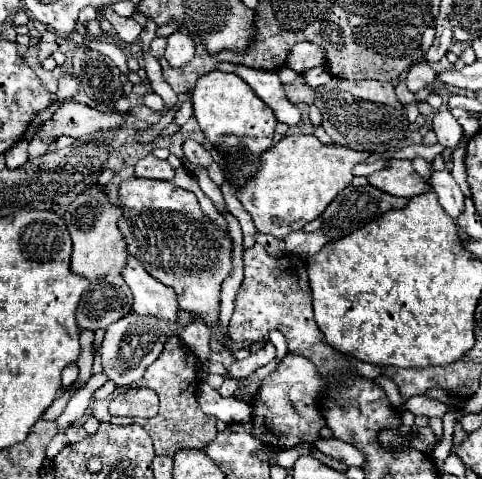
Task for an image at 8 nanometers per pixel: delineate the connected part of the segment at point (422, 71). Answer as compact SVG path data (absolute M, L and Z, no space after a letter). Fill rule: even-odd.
M419 62L409 68L409 72L405 76L405 86L411 92L419 92L419 90L431 86L433 80L435 80L435 70L427 62Z

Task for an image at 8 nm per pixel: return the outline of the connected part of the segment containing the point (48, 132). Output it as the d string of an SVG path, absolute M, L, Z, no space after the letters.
M73 100L61 102L57 112L41 126L41 130L29 140L27 158L41 158L47 154L47 146L59 136L85 136L97 130L115 130L123 122L121 114L103 114L89 106L77 104Z

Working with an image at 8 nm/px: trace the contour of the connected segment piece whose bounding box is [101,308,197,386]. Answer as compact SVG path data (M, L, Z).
M179 308L177 312L177 322L163 322L161 318L155 316L139 316L139 314L127 314L125 318L113 322L107 332L105 332L105 340L101 346L101 364L103 364L103 372L109 376L111 382L115 382L117 386L129 386L131 382L137 382L143 378L143 372L149 364L153 364L167 338L171 336L179 336L181 330L195 322L197 318L193 314L187 314L185 310Z

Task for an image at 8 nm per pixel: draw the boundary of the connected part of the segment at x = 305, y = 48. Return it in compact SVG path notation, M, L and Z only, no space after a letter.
M311 42L295 44L289 50L289 56L285 60L285 66L295 70L297 74L303 74L305 70L319 66L319 64L325 64L325 52L317 44L311 44Z

